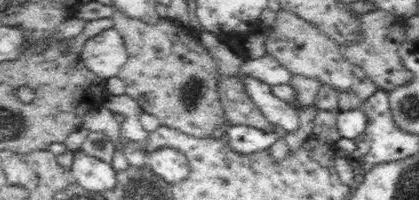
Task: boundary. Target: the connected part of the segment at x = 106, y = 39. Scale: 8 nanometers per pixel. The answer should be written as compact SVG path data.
M113 27L88 39L79 59L98 78L109 80L118 76L128 61L128 51L122 35Z

